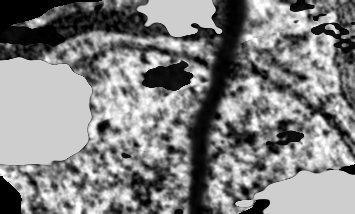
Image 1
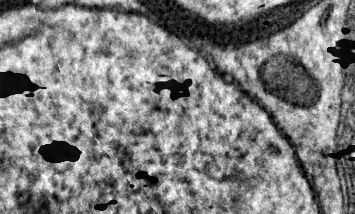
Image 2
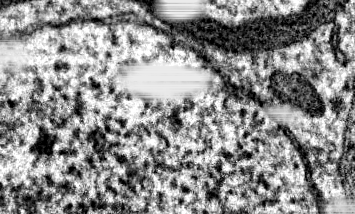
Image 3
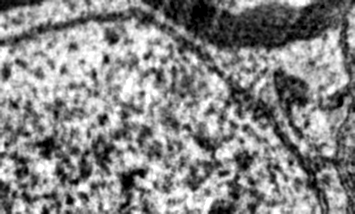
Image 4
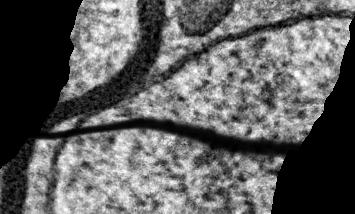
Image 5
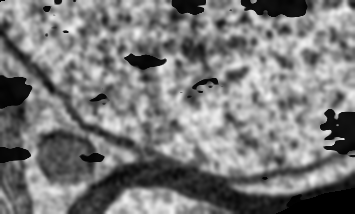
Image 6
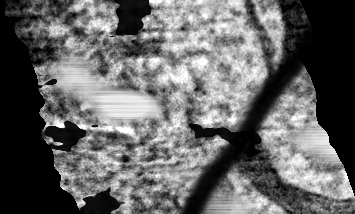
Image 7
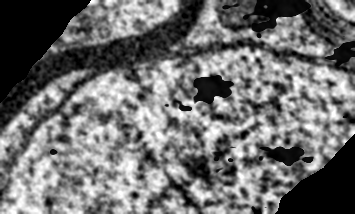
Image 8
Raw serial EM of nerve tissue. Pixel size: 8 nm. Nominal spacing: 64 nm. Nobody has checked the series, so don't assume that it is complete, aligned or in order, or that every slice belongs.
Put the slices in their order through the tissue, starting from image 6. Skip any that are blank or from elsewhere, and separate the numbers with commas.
6, 8, 5, 2, 7, 3, 4, 1

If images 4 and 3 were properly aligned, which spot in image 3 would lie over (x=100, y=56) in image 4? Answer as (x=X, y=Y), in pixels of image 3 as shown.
(x=102, y=59)

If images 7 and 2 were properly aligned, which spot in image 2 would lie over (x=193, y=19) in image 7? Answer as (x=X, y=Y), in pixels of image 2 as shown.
(x=78, y=65)

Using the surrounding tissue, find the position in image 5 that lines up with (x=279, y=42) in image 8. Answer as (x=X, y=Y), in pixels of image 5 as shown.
(x=247, y=25)

